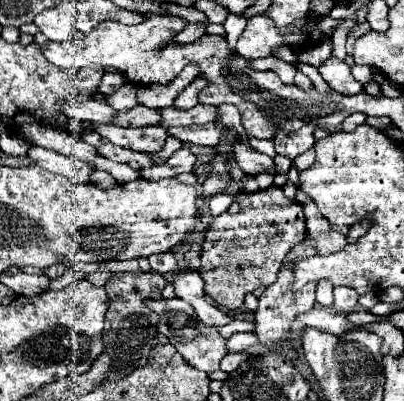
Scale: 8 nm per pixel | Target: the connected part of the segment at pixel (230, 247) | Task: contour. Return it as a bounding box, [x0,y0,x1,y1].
[198,184,306,312]

